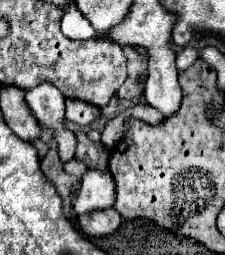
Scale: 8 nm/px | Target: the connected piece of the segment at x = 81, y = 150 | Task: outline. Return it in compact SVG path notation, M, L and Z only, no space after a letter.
M79 131L75 137L77 137L75 159L85 163L89 169L109 171L109 149L105 147L105 151L103 151L103 145L93 143L83 131Z

